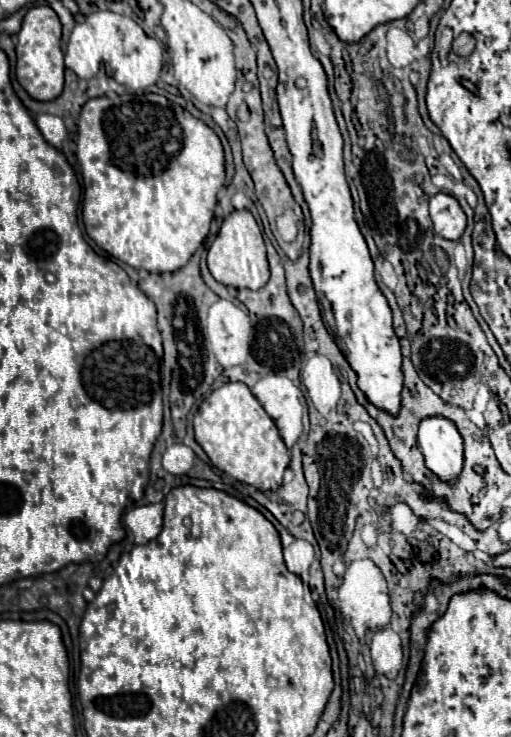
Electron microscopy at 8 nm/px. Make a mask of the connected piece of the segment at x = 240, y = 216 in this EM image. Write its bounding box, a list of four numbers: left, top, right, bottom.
[207,210,269,290]

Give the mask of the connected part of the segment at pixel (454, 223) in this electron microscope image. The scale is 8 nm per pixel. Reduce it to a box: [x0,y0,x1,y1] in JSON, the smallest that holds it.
[429,194,467,240]

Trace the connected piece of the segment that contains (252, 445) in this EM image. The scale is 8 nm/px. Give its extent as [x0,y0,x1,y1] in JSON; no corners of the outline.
[195,382,289,492]

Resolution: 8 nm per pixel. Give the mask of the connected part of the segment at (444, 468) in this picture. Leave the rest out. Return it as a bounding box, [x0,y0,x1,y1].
[417,418,463,484]

